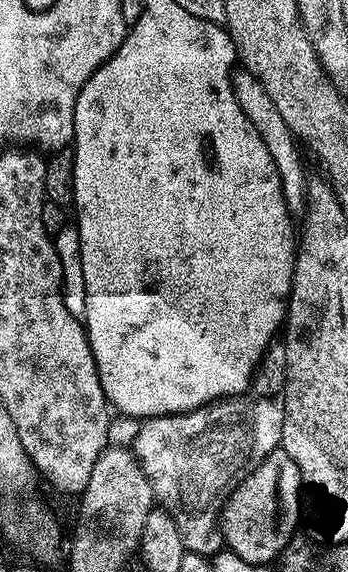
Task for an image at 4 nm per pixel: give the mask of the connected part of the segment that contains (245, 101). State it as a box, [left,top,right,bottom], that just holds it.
[231,68,309,216]

